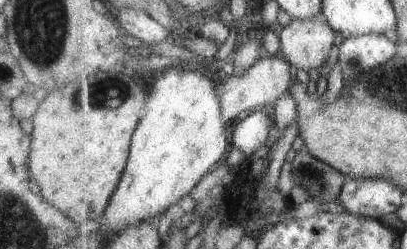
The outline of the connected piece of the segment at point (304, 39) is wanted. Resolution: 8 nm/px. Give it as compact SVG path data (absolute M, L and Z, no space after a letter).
M324 17L293 20L285 28L278 29L281 43L277 50L291 63L293 69L314 73L326 63L334 47L336 30Z

